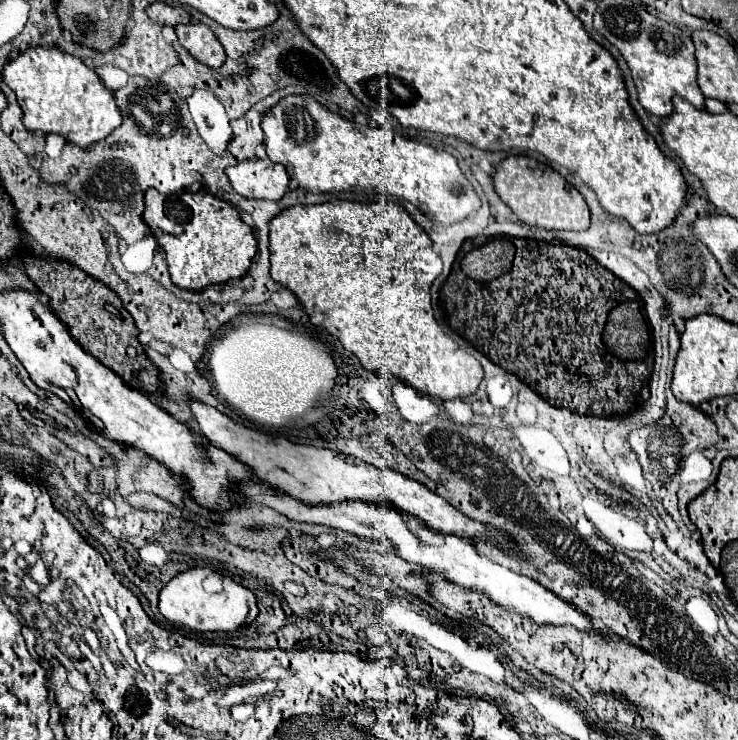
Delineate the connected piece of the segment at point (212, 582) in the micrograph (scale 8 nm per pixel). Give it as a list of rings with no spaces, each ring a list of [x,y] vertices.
[[[188,568],[160,590],[160,612],[166,620],[200,632],[234,632],[258,616],[256,594],[210,568]]]

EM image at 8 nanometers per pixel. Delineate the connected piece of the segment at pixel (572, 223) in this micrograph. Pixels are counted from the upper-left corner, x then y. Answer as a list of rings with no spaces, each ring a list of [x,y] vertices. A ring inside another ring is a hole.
[[[508,156],[504,158],[498,166],[496,172],[492,176],[494,180],[494,190],[496,194],[502,198],[502,202],[506,202],[510,206],[510,210],[524,222],[530,226],[542,226],[548,230],[586,230],[590,226],[590,210],[582,198],[582,194],[578,194],[578,190],[574,186],[568,186],[566,180],[552,170],[550,166],[538,166],[538,160],[530,158],[530,156]]]

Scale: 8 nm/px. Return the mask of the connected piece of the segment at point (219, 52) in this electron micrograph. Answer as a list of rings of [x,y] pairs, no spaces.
[[[202,22],[178,24],[176,34],[180,44],[202,64],[210,68],[220,68],[226,60],[226,52],[214,32]]]

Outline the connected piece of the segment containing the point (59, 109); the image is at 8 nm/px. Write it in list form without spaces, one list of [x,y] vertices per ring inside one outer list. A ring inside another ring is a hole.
[[[34,46],[18,52],[16,58],[6,62],[2,78],[16,92],[22,108],[22,122],[28,130],[42,134],[56,132],[62,134],[66,142],[88,148],[122,124],[114,94],[104,86],[98,74],[78,56],[72,56],[58,46]]]

